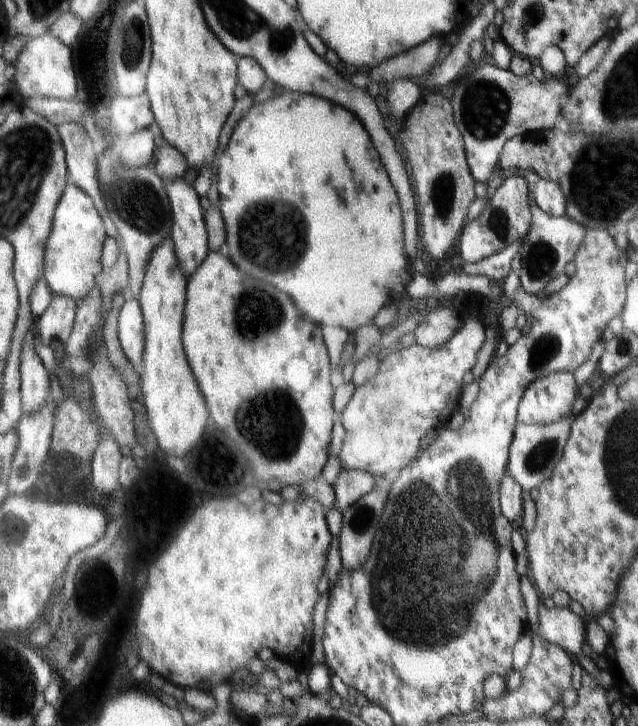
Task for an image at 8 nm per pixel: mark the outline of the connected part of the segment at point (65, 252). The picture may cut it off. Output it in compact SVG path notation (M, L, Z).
M68 182L56 204L52 231L44 252L43 274L53 294L70 296L76 302L88 296L88 290L92 290L96 284L96 276L103 272L100 262L106 238L102 218L92 200L80 188Z

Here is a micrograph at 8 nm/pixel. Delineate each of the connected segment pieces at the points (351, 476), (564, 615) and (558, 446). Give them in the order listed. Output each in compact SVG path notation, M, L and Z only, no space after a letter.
M340 470L333 490L337 501L336 507L339 510L352 506L358 498L368 494L376 486L378 477L368 471Z
M539 603L536 634L546 642L560 646L576 660L590 658L582 652L582 647L587 644L586 626L568 607L547 608Z
M566 416L557 422L544 425L517 424L509 449L508 471L521 490L536 490L540 482L552 475L552 470L560 462L574 420L574 416Z

